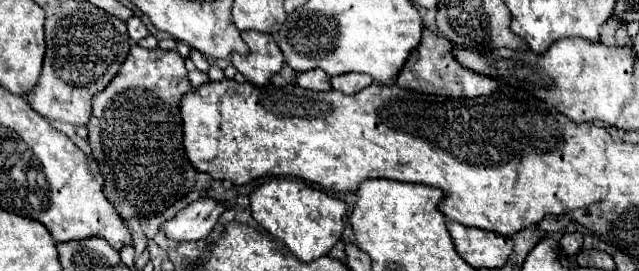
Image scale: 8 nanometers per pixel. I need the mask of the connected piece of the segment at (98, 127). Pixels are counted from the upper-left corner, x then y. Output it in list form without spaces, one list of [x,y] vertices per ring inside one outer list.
[[[132,46],[120,72],[112,78],[106,90],[92,98],[92,118],[88,122],[88,142],[92,146],[92,156],[98,160],[104,174],[104,194],[116,208],[116,212],[130,218],[150,218],[166,210],[178,198],[186,196],[194,186],[196,170],[188,162],[182,148],[182,126],[180,126],[180,98],[192,90],[188,82],[188,70],[184,58],[176,50],[146,50]]]

